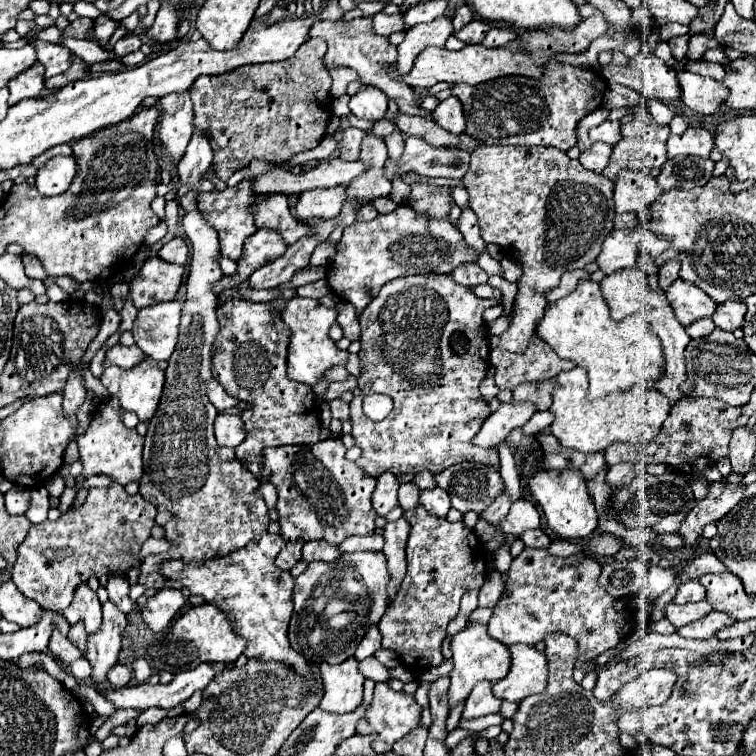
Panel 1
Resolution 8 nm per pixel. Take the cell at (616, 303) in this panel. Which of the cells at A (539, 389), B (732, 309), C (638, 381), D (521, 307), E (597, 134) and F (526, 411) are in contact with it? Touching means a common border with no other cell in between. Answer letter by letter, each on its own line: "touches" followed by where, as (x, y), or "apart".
A: apart
B: apart
C: touches (609, 308)
D: apart
E: apart
F: apart

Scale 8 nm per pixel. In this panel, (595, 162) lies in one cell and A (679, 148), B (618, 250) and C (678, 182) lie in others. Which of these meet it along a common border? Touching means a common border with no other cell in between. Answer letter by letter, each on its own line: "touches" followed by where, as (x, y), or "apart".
A: apart
B: apart
C: apart

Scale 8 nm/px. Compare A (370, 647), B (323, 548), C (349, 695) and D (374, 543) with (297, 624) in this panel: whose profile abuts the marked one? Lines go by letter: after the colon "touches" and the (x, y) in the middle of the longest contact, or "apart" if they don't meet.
A: touches (362, 637)
B: touches (326, 561)
C: touches (336, 663)
D: touches (362, 550)

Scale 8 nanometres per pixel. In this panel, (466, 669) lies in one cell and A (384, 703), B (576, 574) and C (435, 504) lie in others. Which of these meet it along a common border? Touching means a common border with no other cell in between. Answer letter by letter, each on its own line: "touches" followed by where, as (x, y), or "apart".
A: apart
B: touches (495, 638)
C: apart

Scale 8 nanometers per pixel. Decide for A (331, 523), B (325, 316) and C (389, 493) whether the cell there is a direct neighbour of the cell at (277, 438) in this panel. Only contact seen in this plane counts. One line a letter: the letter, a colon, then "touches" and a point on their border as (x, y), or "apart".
A: touches (284, 445)
B: touches (287, 354)
C: apart

